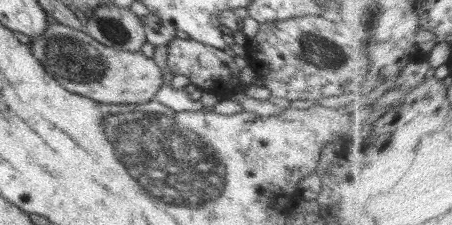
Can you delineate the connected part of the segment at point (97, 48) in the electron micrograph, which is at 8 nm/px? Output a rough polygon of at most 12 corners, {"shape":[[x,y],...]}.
{"shape":[[55,21],[30,43],[65,89],[107,105],[155,100],[163,73]]}

